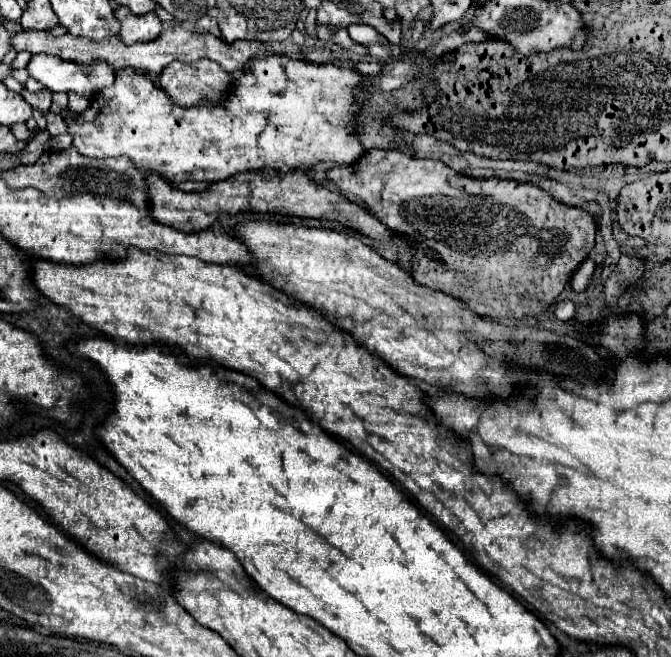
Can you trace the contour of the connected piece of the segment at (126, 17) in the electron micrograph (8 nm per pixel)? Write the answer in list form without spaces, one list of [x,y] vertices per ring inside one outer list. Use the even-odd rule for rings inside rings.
[[[116,7],[114,15],[122,25],[120,39],[126,45],[132,45],[138,41],[154,41],[162,31],[162,21],[152,11],[148,15],[132,15],[128,7]]]

